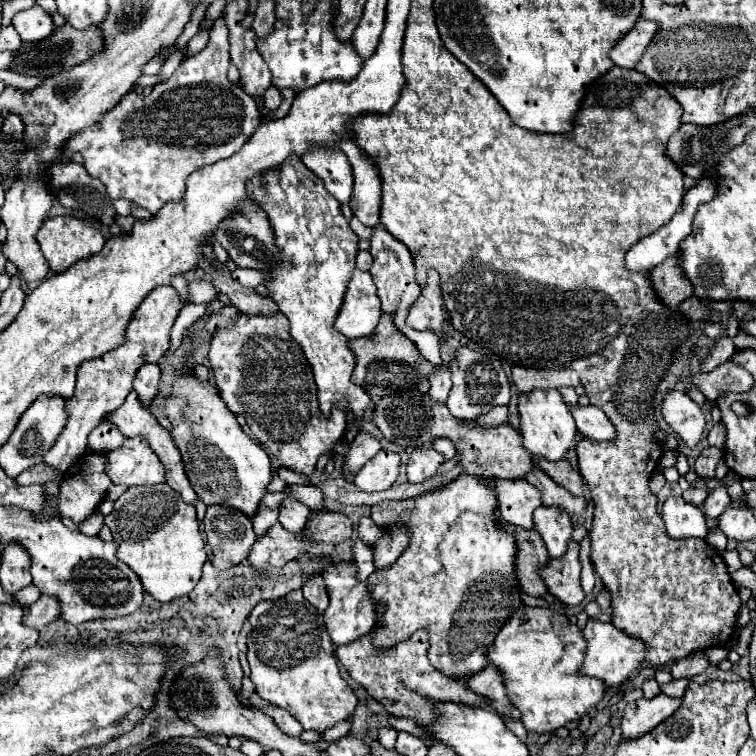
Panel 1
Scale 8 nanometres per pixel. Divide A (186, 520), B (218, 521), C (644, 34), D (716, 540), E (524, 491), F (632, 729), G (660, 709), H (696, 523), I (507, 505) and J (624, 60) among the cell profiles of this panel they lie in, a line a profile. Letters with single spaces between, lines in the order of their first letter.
A
B
C J
D
E I
F G
H

